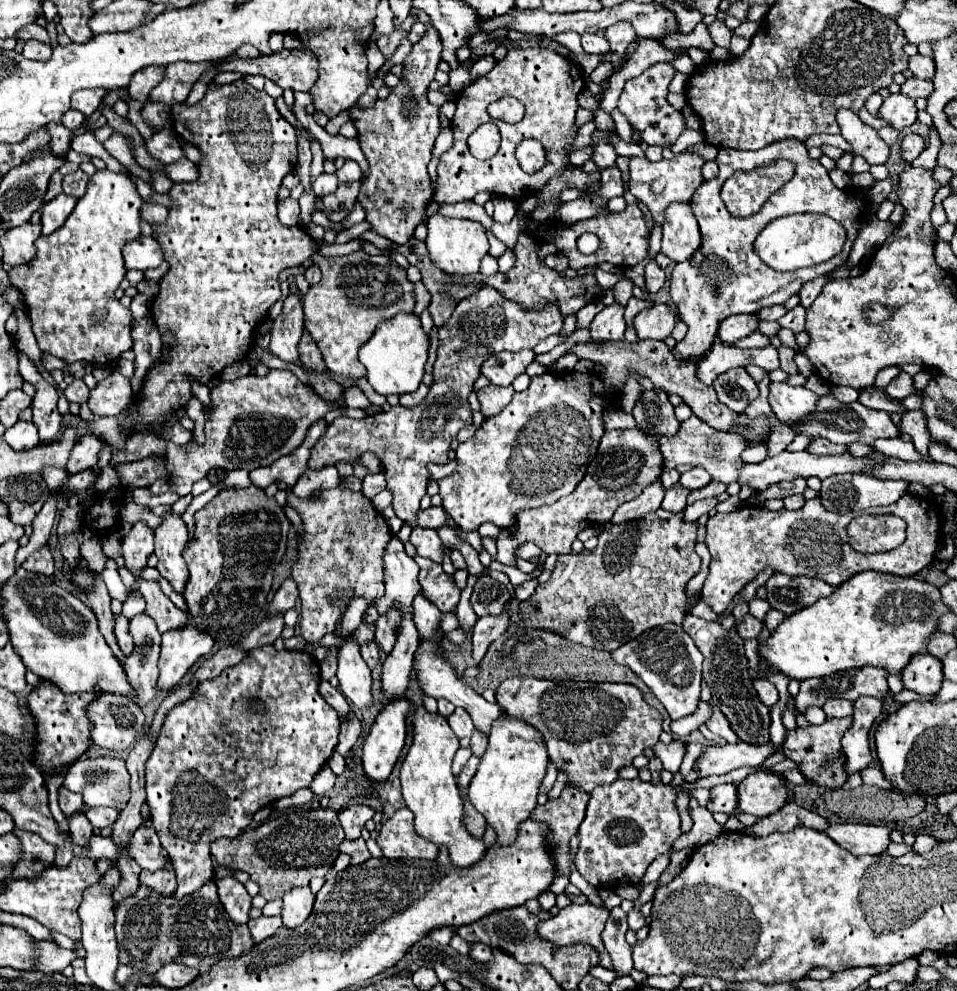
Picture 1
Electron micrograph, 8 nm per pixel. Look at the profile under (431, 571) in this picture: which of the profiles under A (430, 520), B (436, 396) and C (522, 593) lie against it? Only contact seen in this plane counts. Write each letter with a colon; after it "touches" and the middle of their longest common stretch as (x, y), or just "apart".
A: apart
B: touches (427, 557)
C: apart

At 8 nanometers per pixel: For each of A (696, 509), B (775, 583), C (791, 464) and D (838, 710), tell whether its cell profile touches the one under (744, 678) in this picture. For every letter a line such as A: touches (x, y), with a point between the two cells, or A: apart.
A: apart
B: apart
C: apart
D: apart

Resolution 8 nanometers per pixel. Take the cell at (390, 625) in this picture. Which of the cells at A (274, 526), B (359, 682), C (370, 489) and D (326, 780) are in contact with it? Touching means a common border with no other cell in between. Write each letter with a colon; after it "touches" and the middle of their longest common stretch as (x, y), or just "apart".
A: apart
B: apart
C: apart
D: apart

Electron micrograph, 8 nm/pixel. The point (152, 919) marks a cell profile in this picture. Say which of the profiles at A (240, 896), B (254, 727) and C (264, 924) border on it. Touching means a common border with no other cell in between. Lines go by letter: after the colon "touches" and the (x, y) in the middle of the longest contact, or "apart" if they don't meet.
A: touches (224, 907)
B: touches (193, 892)
C: touches (250, 933)

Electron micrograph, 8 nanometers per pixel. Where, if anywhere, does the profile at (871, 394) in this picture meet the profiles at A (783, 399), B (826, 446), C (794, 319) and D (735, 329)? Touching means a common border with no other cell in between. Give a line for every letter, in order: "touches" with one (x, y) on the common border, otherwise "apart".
A: apart
B: apart
C: apart
D: apart

